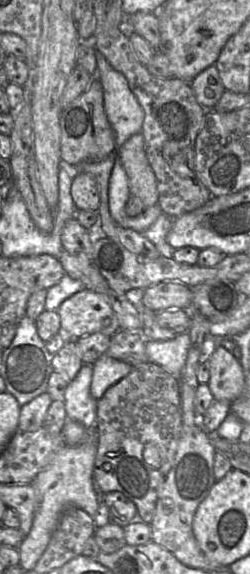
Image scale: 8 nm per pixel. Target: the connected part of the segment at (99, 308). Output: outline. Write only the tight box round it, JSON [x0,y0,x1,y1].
[58,288,120,339]

